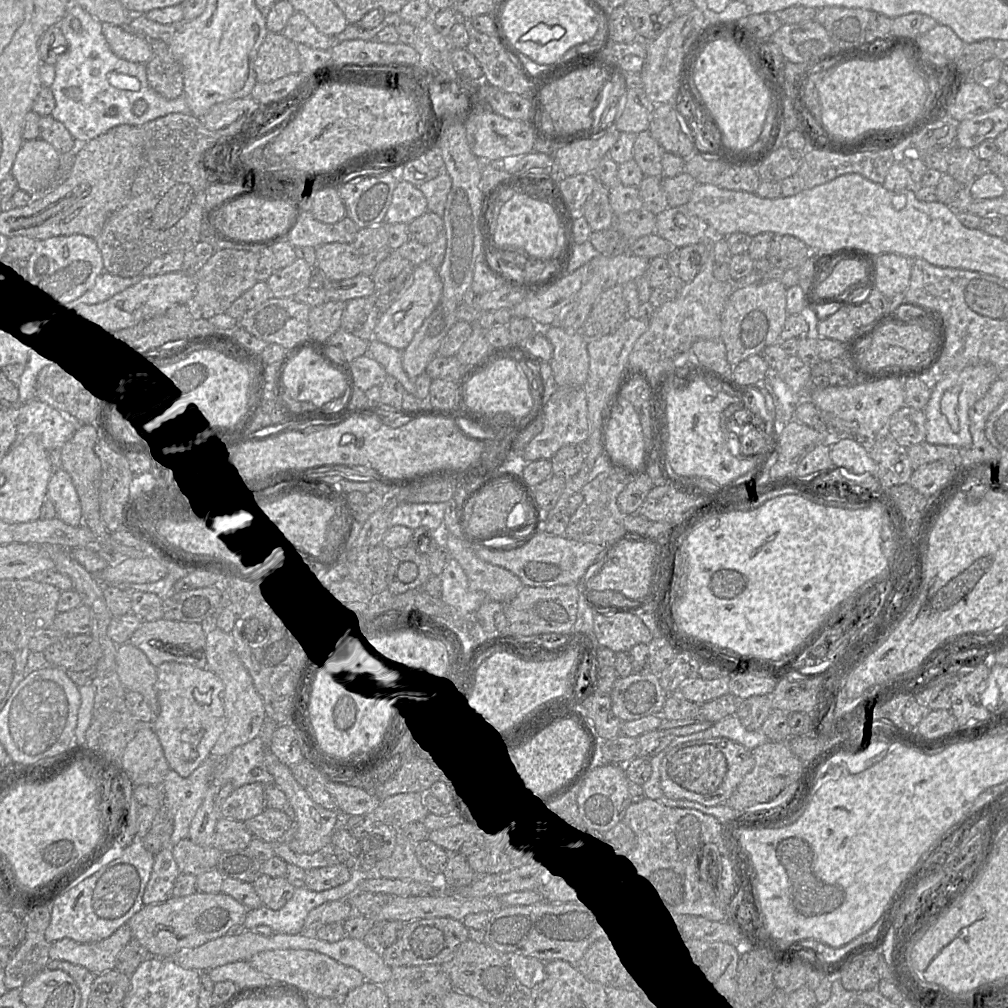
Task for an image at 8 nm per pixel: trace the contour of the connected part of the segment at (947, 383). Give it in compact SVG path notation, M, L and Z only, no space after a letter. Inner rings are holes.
M992 364L968 366L960 371L937 371L932 376L930 400L923 410L926 420L925 442L969 449L972 445L969 411L997 379L997 370Z

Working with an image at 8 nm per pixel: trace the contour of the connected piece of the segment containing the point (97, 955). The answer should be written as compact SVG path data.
M126 923L109 937L93 943L78 943L63 938L51 944L51 960L67 961L88 969L98 976L115 969L116 960L122 949L133 939L131 929Z

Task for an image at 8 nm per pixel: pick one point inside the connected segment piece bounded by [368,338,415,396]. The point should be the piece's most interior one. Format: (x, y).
(390, 358)

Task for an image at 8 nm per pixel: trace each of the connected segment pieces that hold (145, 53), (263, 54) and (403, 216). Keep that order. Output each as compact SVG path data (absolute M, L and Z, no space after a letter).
M103 24L103 34L112 50L119 58L132 62L147 64L152 57L148 39L125 31L122 27Z
M268 32L254 62L256 82L270 83L300 73L297 44L282 33Z
M399 179L382 225L409 224L427 211L427 200L420 189Z

